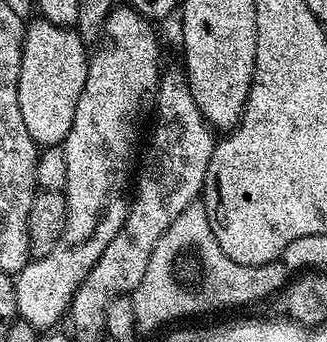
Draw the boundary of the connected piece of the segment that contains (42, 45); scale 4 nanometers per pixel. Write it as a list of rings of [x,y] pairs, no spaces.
[[[37,18],[36,23],[29,22],[24,28],[24,44],[22,45],[22,65],[20,66],[20,76],[18,77],[18,109],[22,109],[22,121],[26,121],[26,133],[41,148],[58,147],[64,142],[64,138],[70,133],[70,125],[74,125],[74,113],[78,109],[78,97],[82,97],[82,89],[86,85],[88,76],[88,64],[90,62],[89,52],[84,52],[85,40],[81,39],[79,31],[70,27],[59,27],[50,21]]]

